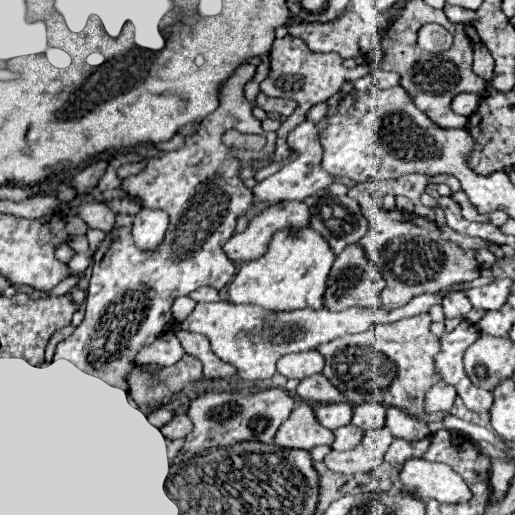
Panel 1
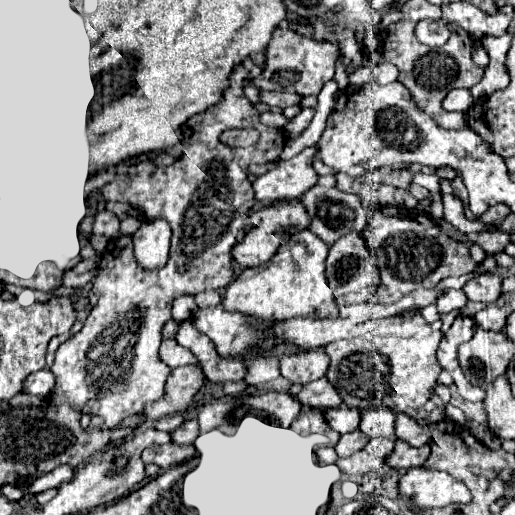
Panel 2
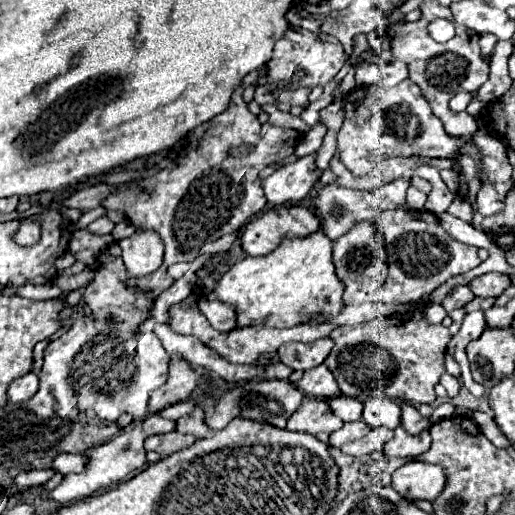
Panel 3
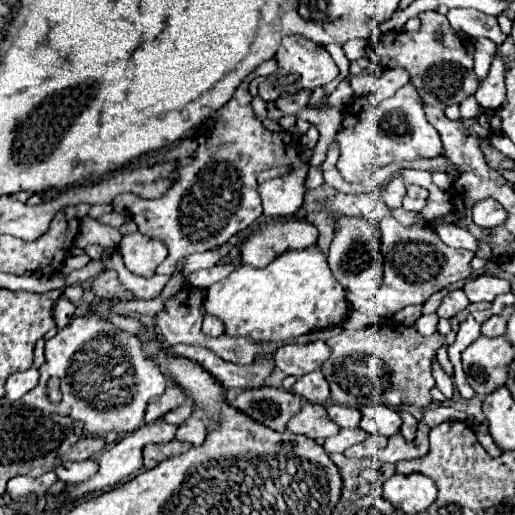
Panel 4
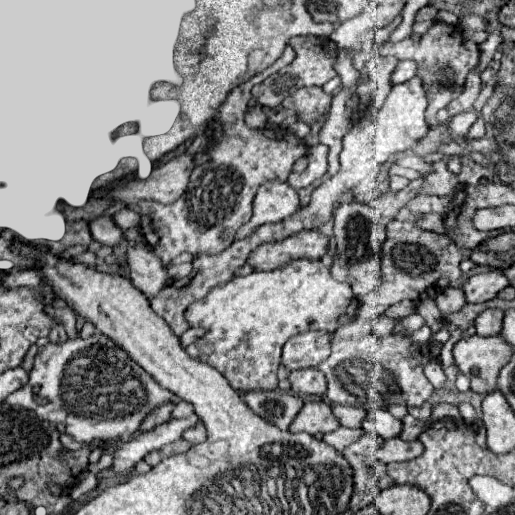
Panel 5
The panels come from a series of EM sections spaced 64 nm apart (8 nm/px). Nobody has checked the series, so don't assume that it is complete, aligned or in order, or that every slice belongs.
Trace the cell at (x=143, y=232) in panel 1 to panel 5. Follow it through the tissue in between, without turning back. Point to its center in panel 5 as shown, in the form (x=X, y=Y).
(x=147, y=271)

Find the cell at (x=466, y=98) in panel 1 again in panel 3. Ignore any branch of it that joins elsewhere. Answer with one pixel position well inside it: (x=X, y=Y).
(x=459, y=103)

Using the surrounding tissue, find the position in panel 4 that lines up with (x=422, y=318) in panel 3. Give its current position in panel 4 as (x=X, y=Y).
(x=418, y=325)

